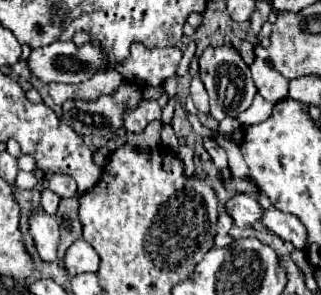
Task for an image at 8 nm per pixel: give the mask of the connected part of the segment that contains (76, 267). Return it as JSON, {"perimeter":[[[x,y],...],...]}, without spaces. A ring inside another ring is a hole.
{"perimeter":[[[78,239],[66,251],[64,265],[66,265],[68,275],[78,275],[78,273],[84,273],[84,271],[96,271],[98,265],[100,265],[100,257],[88,241]]]}

